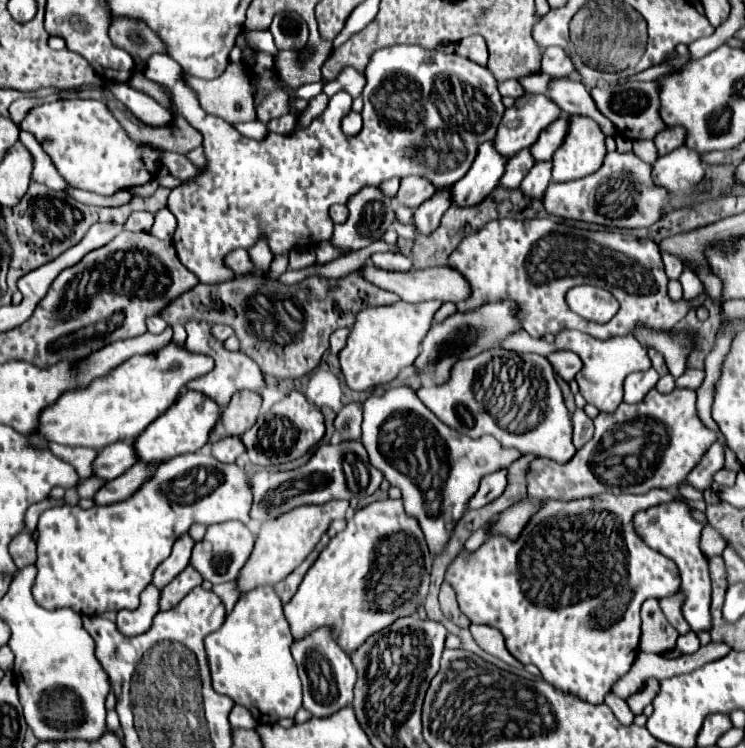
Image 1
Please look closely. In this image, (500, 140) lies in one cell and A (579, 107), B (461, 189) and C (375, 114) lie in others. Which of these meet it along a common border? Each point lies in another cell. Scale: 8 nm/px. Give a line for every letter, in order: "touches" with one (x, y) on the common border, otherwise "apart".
A: touches (555, 103)
B: touches (497, 151)
C: touches (497, 125)

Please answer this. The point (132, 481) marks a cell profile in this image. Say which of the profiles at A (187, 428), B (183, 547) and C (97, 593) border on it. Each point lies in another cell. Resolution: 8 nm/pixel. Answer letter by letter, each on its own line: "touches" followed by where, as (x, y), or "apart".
A: touches (147, 463)
B: apart
C: touches (131, 492)

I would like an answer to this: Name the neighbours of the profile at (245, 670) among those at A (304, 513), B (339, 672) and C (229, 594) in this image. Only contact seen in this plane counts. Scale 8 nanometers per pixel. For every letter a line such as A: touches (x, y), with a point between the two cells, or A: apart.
A: touches (257, 587)
B: touches (297, 673)
C: touches (234, 605)

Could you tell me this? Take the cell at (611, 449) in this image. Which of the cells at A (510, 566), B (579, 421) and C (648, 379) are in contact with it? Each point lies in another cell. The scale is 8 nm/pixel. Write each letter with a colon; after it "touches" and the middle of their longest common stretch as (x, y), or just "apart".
A: touches (611, 493)
B: touches (592, 435)
C: touches (638, 401)

